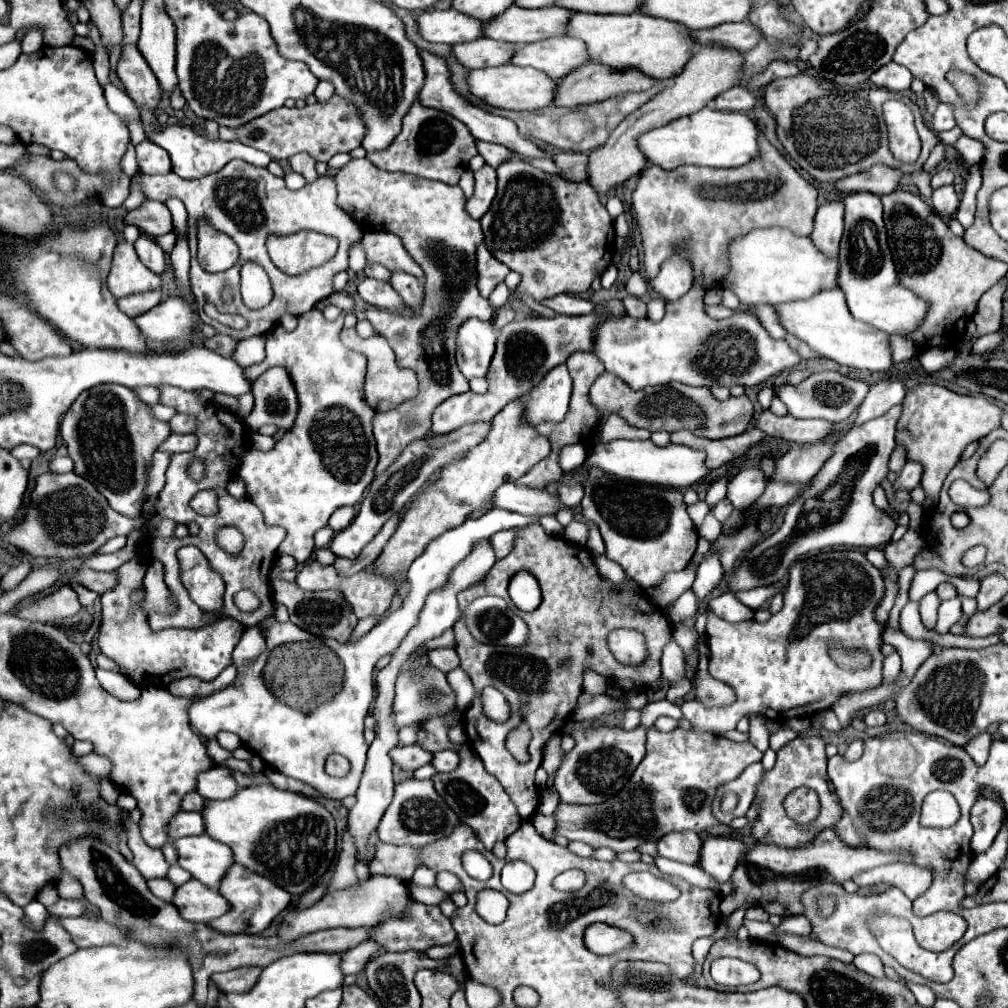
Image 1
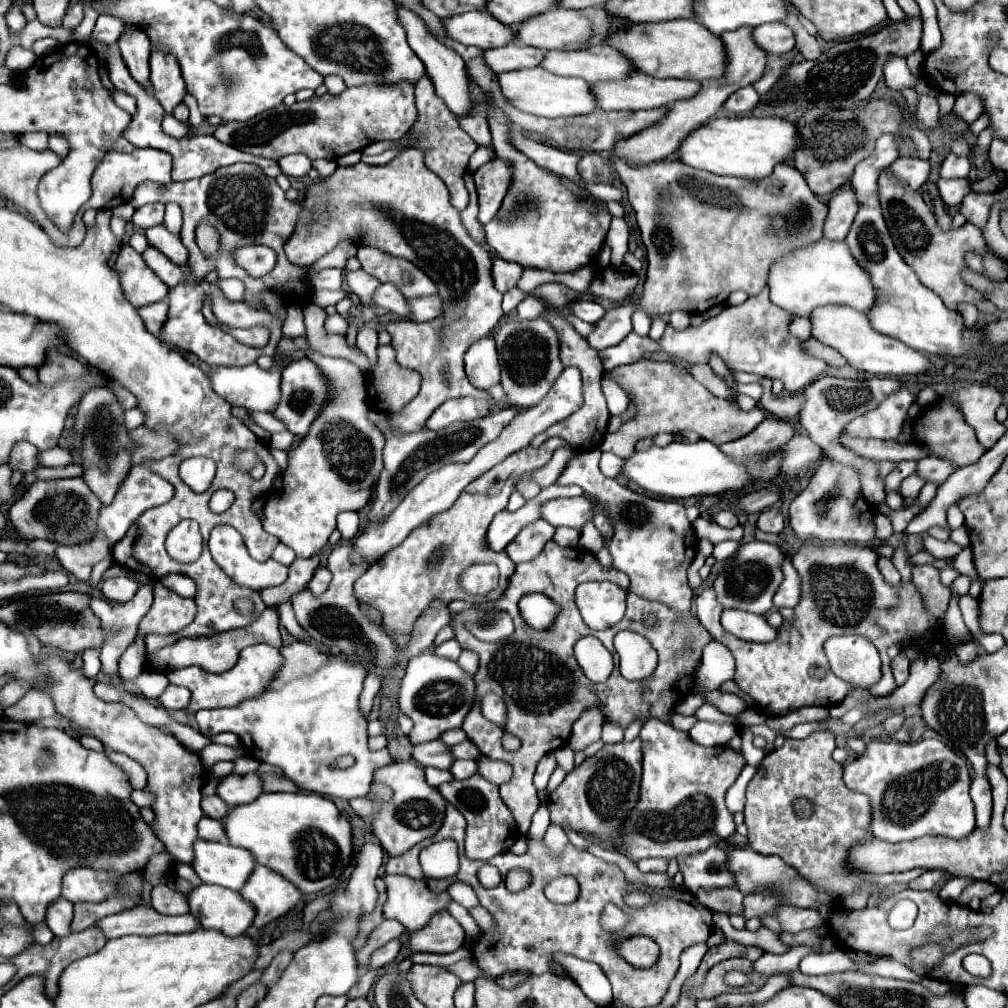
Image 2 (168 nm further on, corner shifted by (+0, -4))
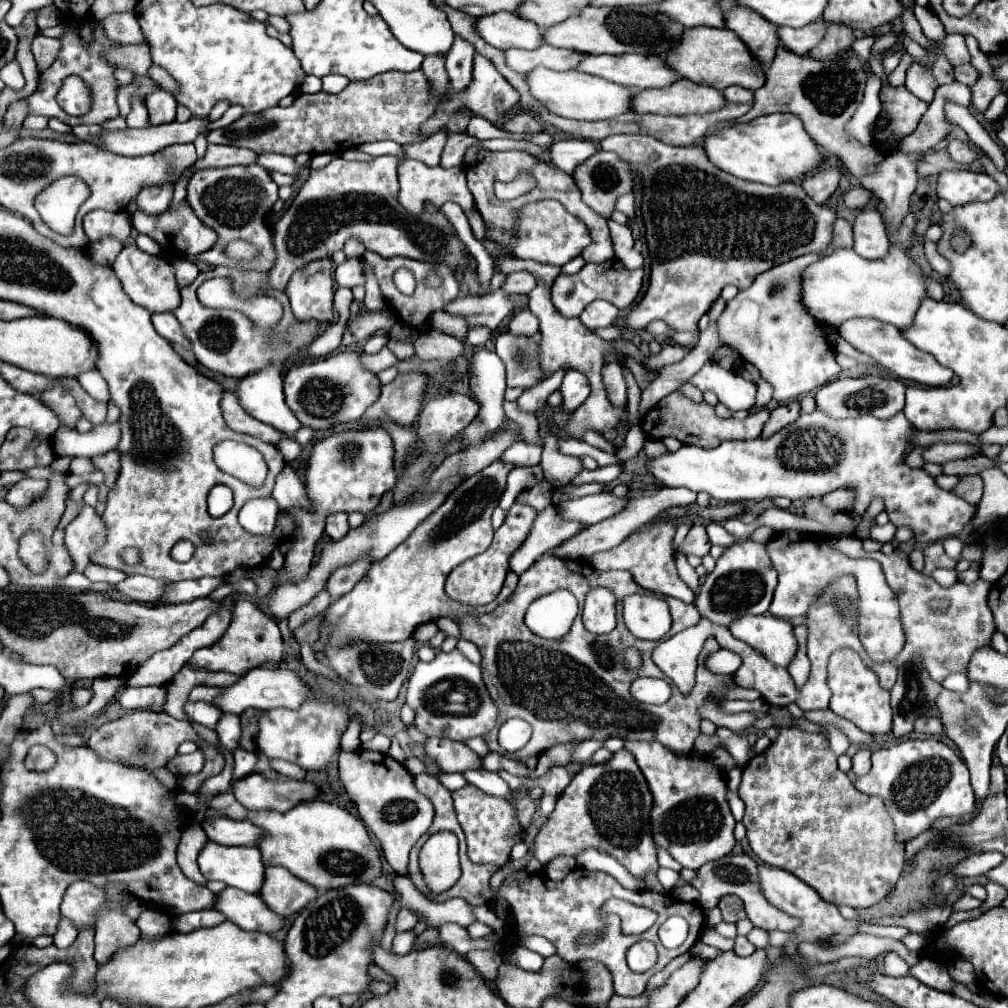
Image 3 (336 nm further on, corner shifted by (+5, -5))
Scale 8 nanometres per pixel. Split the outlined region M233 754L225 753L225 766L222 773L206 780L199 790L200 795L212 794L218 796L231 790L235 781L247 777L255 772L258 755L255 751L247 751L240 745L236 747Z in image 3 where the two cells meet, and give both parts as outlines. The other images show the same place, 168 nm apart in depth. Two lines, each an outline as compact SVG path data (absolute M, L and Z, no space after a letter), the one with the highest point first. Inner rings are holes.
M240 745L234 751L232 754L232 758L234 758L234 770L230 782L231 786L234 785L235 781L243 779L243 777L247 777L250 773L255 772L258 761L258 755L255 754L255 751L247 751Z
M225 753L225 766L222 773L206 780L199 790L200 795L212 794L218 796L219 793L224 793L231 790L230 785L232 772L234 770L234 758L231 753Z

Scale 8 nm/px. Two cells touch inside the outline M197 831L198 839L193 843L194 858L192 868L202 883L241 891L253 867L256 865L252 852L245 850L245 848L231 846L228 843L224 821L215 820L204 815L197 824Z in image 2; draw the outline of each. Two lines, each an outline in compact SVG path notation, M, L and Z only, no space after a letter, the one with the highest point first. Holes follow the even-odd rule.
M202 816L197 824L198 839L212 842L228 843L224 821Z
M197 839L192 868L204 884L241 891L256 861L252 852L229 843Z

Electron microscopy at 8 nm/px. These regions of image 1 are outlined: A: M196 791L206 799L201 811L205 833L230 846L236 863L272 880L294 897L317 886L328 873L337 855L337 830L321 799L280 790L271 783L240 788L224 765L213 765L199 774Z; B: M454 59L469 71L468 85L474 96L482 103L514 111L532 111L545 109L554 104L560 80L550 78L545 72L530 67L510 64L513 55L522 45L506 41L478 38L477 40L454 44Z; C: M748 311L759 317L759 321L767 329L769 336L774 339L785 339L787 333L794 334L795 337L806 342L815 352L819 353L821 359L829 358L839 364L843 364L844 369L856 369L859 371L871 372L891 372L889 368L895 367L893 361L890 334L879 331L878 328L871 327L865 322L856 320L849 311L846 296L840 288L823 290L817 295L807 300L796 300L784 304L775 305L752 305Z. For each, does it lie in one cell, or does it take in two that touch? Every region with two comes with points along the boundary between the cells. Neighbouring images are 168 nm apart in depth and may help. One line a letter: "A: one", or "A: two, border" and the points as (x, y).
A: two, border (240, 788), (230, 797), (206, 801)
B: two, border (509, 63), (489, 66), (470, 70)
C: two, border (774, 306), (780, 323), (787, 332)

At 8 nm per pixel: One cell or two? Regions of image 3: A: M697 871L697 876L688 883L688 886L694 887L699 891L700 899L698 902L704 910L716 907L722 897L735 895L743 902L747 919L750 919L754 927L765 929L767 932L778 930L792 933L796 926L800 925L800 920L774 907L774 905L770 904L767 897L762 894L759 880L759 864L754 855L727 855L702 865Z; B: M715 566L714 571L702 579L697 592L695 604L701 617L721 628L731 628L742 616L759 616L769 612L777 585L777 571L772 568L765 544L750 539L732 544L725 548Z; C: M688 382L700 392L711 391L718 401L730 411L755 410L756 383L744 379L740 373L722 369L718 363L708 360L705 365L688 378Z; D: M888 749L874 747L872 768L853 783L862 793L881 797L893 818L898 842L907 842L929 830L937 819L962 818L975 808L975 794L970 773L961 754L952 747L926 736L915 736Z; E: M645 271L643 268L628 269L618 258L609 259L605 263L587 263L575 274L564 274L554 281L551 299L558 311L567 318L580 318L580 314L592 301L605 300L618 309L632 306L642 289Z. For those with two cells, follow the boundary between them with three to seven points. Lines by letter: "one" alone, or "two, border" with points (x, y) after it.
A: one
B: one
C: one
D: one
E: one

